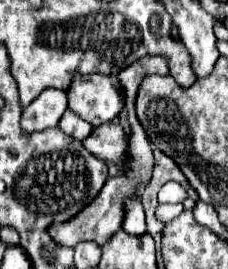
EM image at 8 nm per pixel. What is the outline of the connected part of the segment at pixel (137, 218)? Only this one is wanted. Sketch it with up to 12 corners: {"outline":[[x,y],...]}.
{"outline":[[140,198],[124,201],[122,229],[135,236],[146,233]]}

